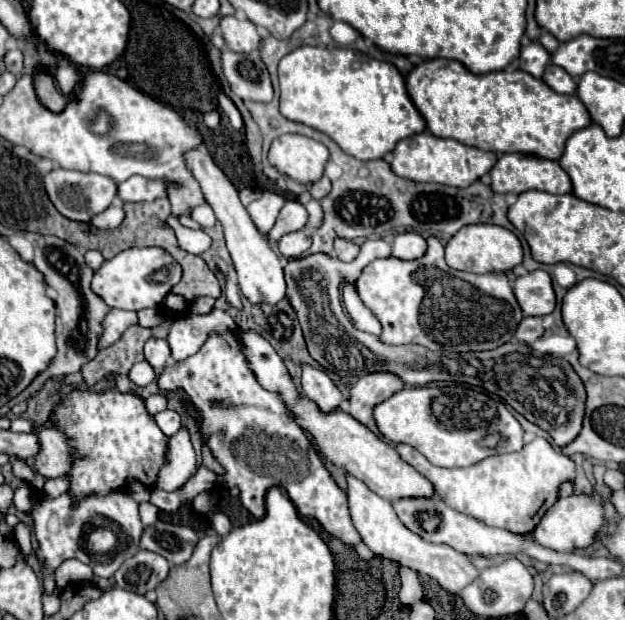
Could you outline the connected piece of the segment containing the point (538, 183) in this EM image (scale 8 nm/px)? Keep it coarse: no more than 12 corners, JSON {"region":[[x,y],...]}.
{"region":[[501,154],[489,172],[493,192],[571,192],[555,160]]}

